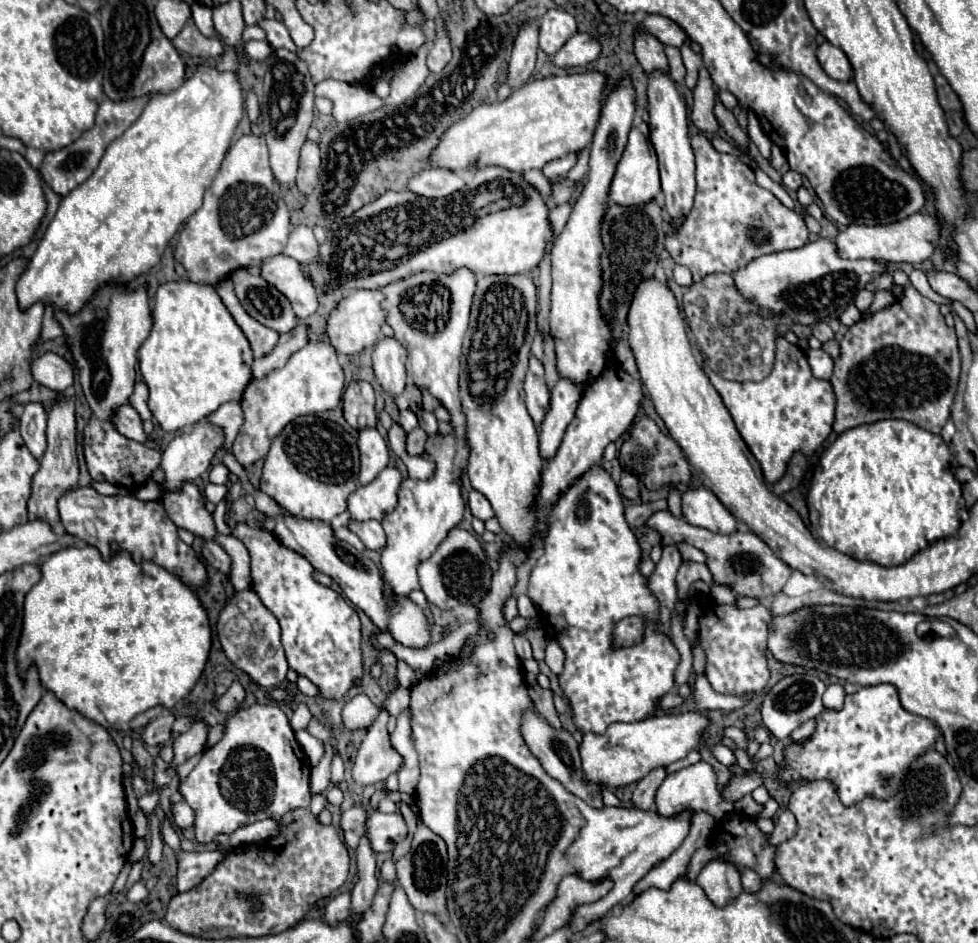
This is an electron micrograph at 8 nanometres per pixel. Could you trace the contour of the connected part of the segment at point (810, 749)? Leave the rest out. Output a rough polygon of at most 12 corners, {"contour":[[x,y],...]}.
{"contour":[[890,683],[824,709],[778,781],[890,799],[926,751]]}

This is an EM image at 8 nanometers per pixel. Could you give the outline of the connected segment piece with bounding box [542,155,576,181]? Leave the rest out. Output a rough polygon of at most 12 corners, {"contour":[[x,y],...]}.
{"contour":[[576,155],[546,163],[542,173],[552,181],[576,165]]}

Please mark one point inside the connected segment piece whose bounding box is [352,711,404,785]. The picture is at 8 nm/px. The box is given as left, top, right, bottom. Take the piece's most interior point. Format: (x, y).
(377, 759)

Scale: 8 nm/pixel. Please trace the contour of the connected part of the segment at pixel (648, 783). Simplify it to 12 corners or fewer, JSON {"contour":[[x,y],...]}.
{"contour":[[656,767],[640,779],[632,795],[640,809],[654,809],[666,767]]}

